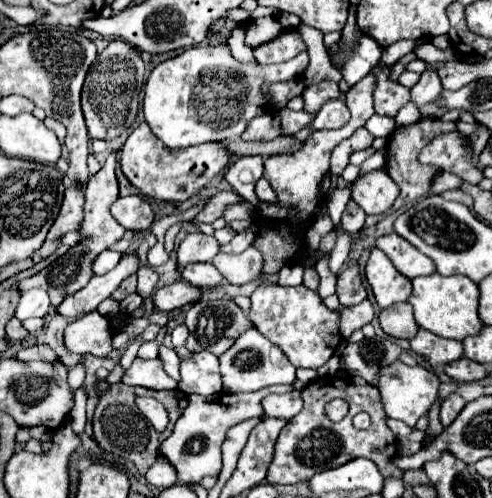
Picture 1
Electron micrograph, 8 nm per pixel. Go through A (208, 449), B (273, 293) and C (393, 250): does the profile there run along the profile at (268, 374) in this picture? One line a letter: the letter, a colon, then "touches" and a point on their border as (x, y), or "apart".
A: touches (257, 389)
B: touches (276, 345)
C: apart

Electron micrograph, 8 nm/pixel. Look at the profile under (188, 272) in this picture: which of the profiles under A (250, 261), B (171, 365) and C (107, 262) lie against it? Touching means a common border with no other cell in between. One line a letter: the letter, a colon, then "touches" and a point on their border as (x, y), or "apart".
A: touches (217, 269)
B: apart
C: apart

